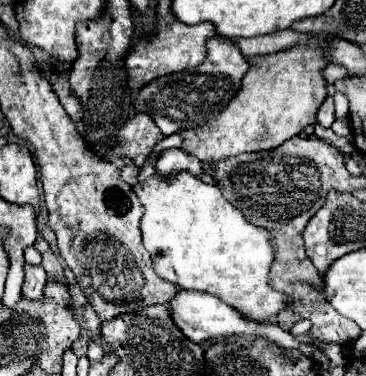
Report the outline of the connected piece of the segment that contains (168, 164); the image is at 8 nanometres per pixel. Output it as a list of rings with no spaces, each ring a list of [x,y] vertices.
[[[180,148],[164,150],[156,162],[156,174],[162,178],[170,178],[170,176],[176,176],[180,172],[190,172],[190,174],[200,176],[202,164],[198,158],[190,156],[188,152],[180,150]]]

